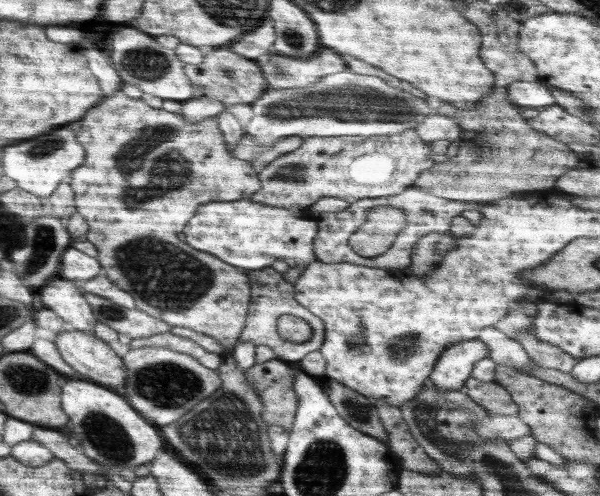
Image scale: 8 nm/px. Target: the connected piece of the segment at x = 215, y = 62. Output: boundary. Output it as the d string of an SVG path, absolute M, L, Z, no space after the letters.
M225 46L214 48L199 64L185 65L184 71L197 96L217 98L228 108L234 104L251 104L267 90L261 68L253 60L241 58Z

